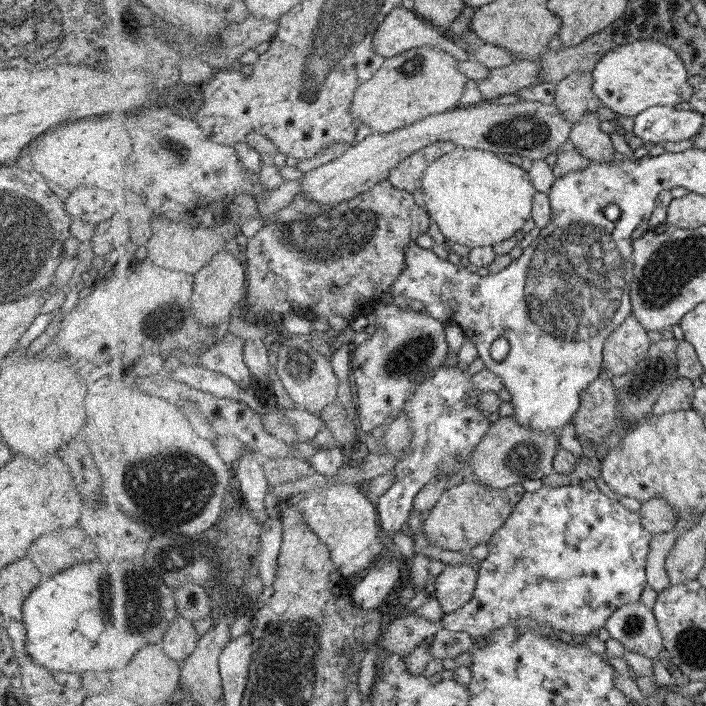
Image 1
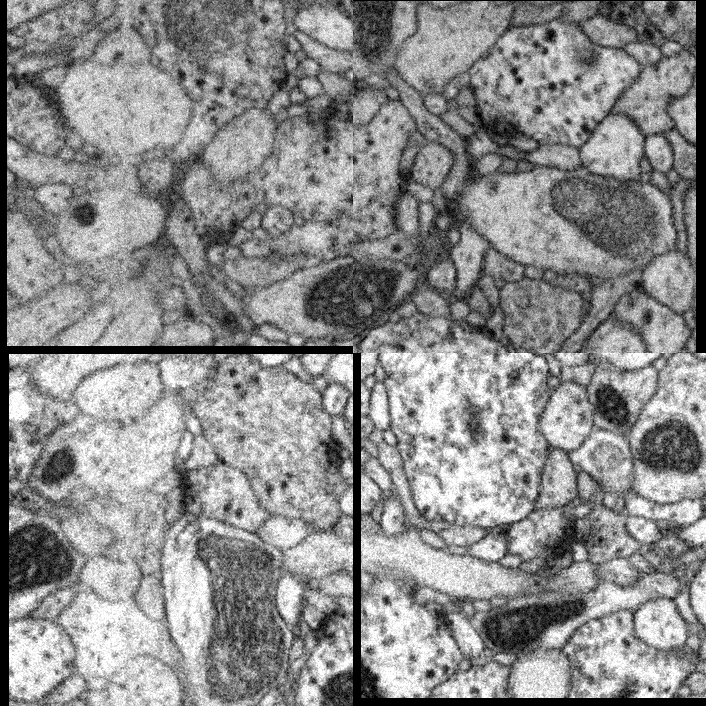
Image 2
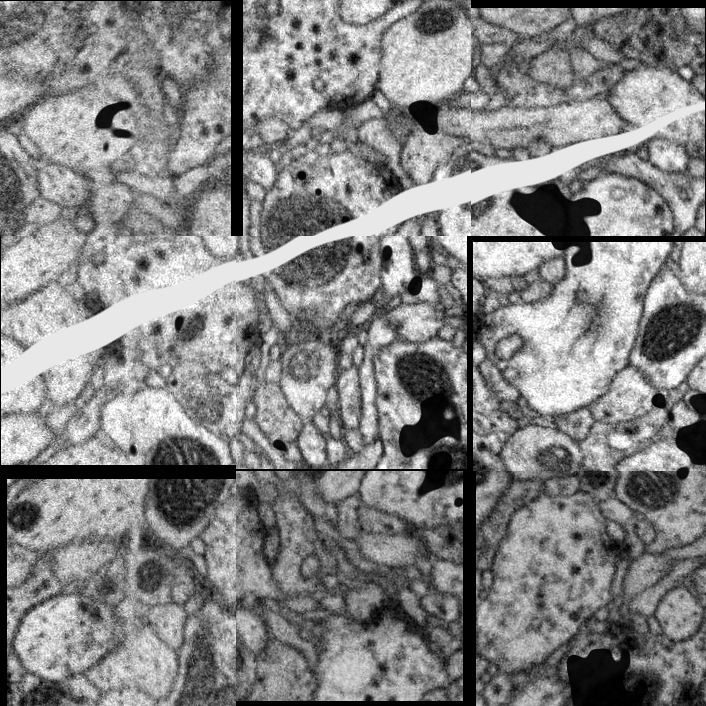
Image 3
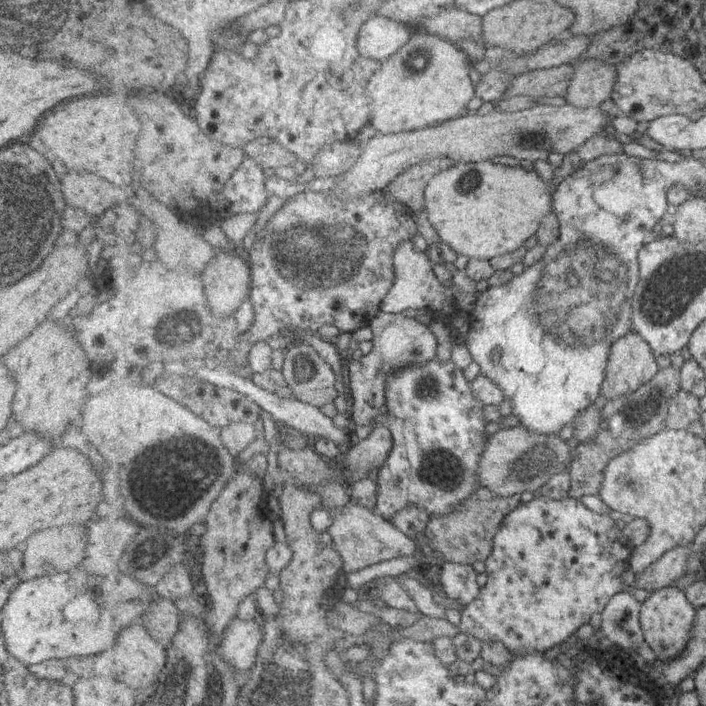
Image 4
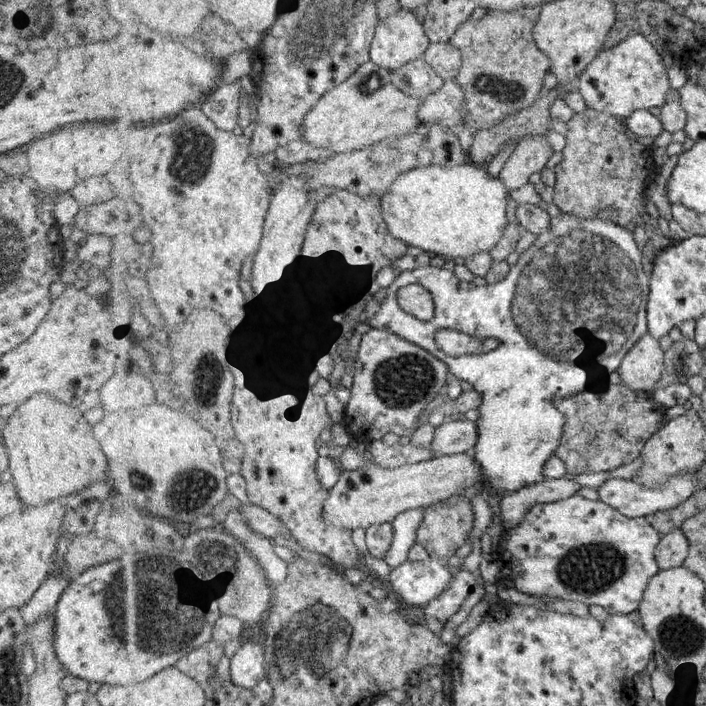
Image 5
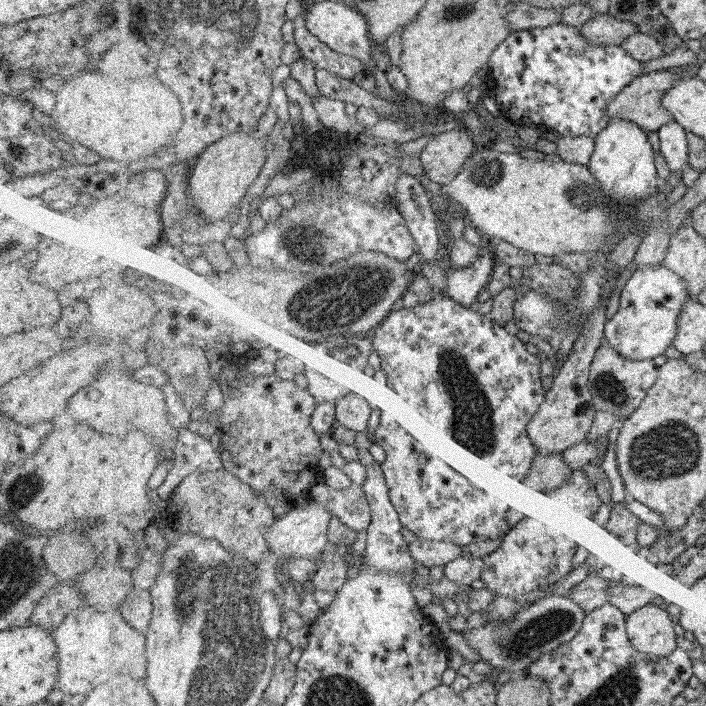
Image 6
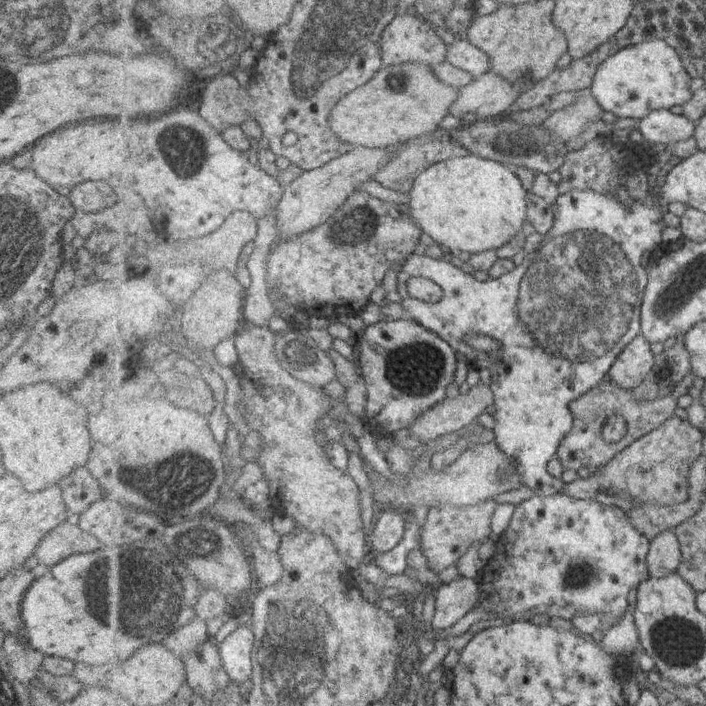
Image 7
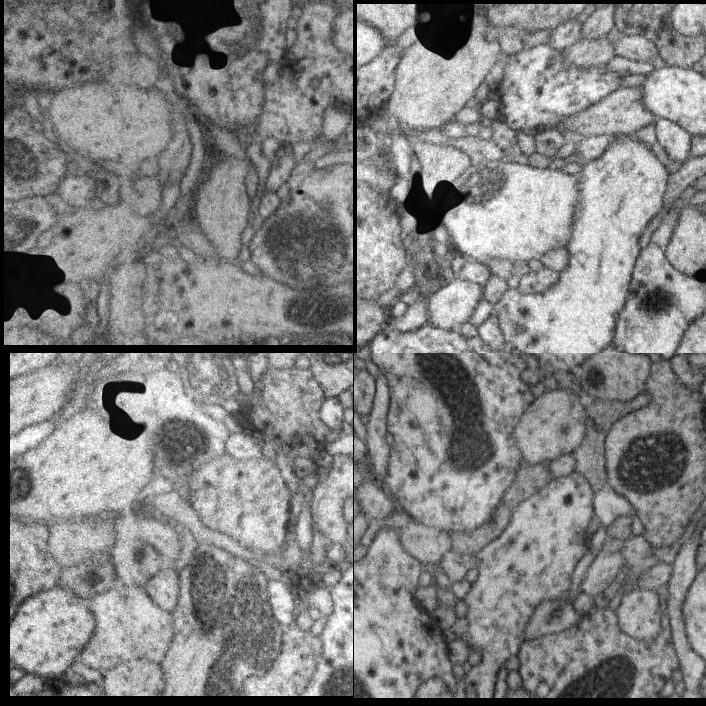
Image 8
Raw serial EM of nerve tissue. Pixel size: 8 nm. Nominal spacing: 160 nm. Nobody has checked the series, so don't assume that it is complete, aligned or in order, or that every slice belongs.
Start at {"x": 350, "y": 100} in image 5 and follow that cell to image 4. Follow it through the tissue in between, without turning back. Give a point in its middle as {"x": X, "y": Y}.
{"x": 427, "y": 82}

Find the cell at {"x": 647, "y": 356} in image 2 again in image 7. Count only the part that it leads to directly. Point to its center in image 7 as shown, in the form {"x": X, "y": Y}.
{"x": 690, "y": 282}

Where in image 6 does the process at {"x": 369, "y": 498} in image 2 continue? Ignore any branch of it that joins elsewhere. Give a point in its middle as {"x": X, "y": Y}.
{"x": 351, "y": 506}

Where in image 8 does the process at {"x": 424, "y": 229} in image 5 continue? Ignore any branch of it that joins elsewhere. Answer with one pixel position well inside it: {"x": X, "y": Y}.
{"x": 500, "y": 210}

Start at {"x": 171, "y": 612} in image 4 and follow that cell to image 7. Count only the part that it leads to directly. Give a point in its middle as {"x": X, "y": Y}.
{"x": 189, "y": 640}

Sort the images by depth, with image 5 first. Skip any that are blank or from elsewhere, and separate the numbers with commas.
5, 7, 1, 4, 3, 8, 6, 2

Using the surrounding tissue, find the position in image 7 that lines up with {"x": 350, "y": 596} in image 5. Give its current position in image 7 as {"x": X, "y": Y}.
{"x": 346, "y": 600}

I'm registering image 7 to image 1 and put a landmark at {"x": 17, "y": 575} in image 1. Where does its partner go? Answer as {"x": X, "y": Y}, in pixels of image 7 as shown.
{"x": 11, "y": 571}

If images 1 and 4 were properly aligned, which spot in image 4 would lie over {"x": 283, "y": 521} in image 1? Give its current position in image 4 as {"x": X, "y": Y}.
{"x": 286, "y": 510}

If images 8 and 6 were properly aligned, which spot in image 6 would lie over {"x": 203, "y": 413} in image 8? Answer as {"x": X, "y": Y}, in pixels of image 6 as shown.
{"x": 191, "y": 431}

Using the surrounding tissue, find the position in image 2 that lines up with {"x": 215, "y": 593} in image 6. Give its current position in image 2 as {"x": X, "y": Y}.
{"x": 228, "y": 584}

